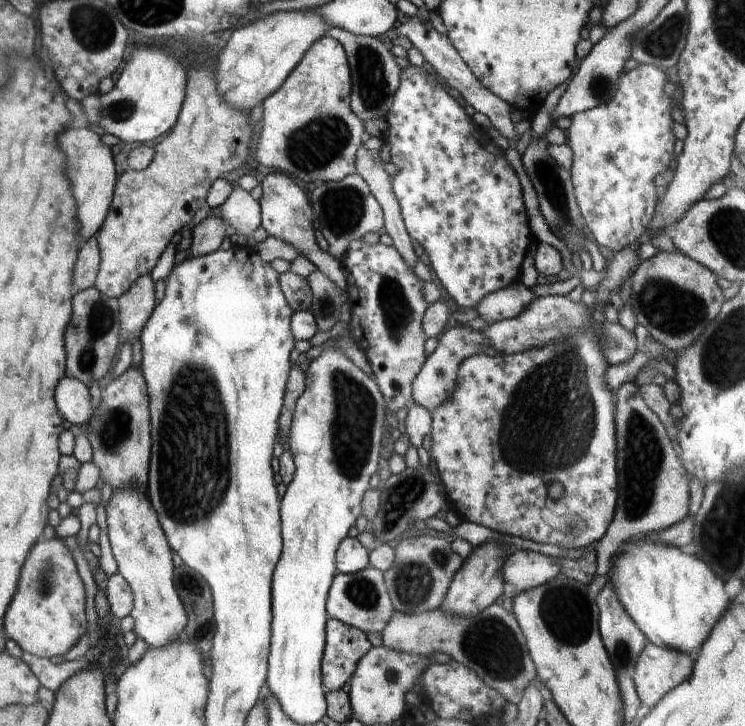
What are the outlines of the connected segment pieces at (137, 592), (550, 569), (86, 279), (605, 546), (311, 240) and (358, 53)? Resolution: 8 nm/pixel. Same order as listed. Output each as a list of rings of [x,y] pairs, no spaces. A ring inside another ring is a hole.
[[[126,485],[112,493],[105,507],[108,522],[108,536],[112,554],[124,580],[133,592],[134,632],[143,638],[149,647],[169,645],[186,628],[186,612],[172,583],[174,565],[172,549],[164,530],[160,526],[157,512],[147,497],[146,490]]]
[[[514,549],[503,562],[503,575],[505,582],[515,586],[518,592],[533,589],[560,574],[560,567],[556,563],[558,558],[529,549]]]
[[[97,233],[92,235],[88,240],[83,241],[77,258],[74,280],[72,280],[76,284],[76,289],[82,290],[94,286],[101,261]]]
[[[634,382],[622,383],[614,395],[615,437],[617,442],[616,462],[619,489],[614,518],[609,524],[609,529],[600,541],[596,541],[593,544],[597,551],[597,567],[588,589],[592,596],[595,597],[602,591],[603,586],[610,579],[608,571],[613,565],[612,558],[626,542],[638,536],[650,536],[653,533],[678,524],[680,520],[686,518],[688,508],[690,508],[690,490],[688,488],[688,476],[686,476],[688,472],[686,472],[683,462],[680,462],[678,449],[668,437],[658,416],[644,403],[644,399],[642,399],[640,391],[636,387]]]
[[[281,172],[267,175],[260,183],[260,188],[262,188],[262,196],[258,204],[261,208],[262,228],[265,228],[269,235],[275,235],[276,238],[294,246],[300,254],[316,265],[318,271],[323,272],[333,283],[336,283],[341,291],[345,291],[346,277],[338,259],[335,259],[323,247],[317,236],[318,233],[312,227],[313,210],[306,193],[300,190],[290,177]]]
[[[330,27],[324,36],[336,39],[344,47],[351,72],[350,106],[354,114],[362,122],[385,118],[392,106],[401,79],[401,69],[398,67],[392,51],[377,37],[357,35],[338,27]]]

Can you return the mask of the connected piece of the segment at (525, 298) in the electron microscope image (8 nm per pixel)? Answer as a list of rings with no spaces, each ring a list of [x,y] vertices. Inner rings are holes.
[[[516,280],[505,289],[486,294],[481,301],[477,302],[474,310],[478,313],[478,317],[495,323],[500,319],[518,316],[534,297],[530,288],[525,287],[520,280]]]

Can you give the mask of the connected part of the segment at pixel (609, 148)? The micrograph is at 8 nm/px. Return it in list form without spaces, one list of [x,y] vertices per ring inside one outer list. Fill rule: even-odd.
[[[639,64],[635,69],[622,73],[617,93],[610,103],[573,114],[566,123],[567,143],[573,152],[573,163],[569,171],[576,202],[581,210],[585,228],[604,248],[621,251],[644,238],[655,215],[661,189],[654,184],[653,178],[658,174],[666,174],[677,140],[673,133],[676,122],[671,117],[672,105],[677,107],[676,100],[672,96],[665,96],[663,90],[665,82],[668,81],[667,76],[655,66]]]

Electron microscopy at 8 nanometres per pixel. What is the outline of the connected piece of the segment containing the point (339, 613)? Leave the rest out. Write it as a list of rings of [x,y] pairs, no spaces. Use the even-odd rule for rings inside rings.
[[[368,565],[355,573],[336,573],[325,604],[327,616],[365,632],[382,632],[394,612],[386,590],[383,572]]]

